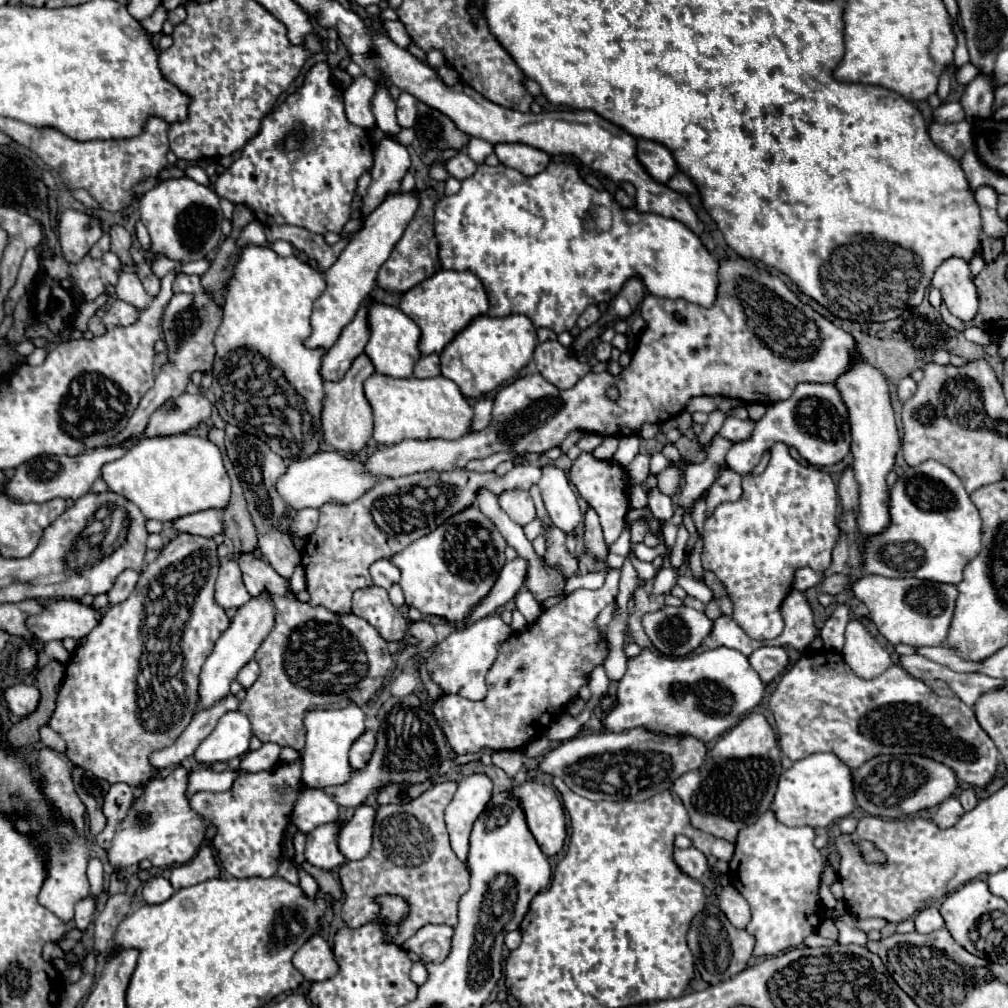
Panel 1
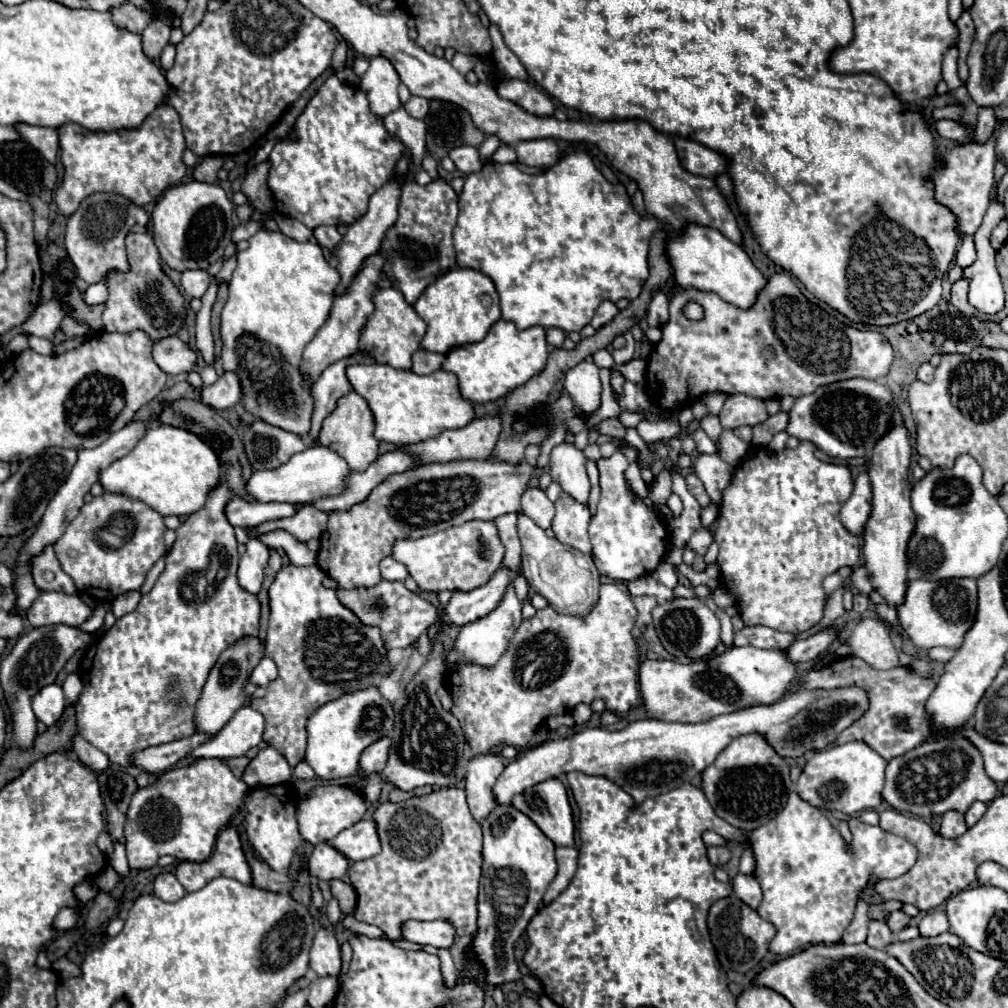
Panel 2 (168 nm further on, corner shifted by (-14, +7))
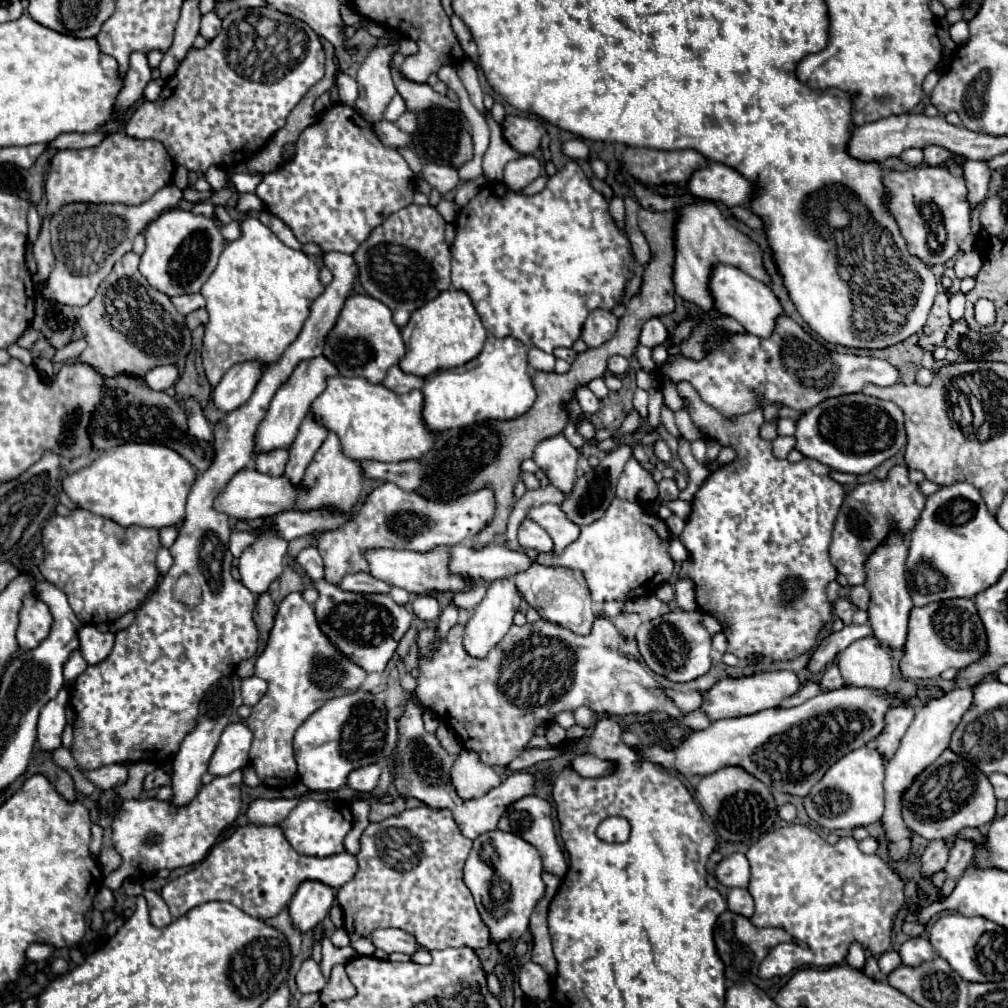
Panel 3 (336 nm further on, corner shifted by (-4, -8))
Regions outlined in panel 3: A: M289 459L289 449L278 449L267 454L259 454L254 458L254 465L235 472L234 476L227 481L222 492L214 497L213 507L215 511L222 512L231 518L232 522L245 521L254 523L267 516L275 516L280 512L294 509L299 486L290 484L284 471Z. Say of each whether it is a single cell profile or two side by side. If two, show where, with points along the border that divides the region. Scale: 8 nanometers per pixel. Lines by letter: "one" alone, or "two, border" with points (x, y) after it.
A: two, border (254, 465), (263, 473), (273, 476), (282, 475)

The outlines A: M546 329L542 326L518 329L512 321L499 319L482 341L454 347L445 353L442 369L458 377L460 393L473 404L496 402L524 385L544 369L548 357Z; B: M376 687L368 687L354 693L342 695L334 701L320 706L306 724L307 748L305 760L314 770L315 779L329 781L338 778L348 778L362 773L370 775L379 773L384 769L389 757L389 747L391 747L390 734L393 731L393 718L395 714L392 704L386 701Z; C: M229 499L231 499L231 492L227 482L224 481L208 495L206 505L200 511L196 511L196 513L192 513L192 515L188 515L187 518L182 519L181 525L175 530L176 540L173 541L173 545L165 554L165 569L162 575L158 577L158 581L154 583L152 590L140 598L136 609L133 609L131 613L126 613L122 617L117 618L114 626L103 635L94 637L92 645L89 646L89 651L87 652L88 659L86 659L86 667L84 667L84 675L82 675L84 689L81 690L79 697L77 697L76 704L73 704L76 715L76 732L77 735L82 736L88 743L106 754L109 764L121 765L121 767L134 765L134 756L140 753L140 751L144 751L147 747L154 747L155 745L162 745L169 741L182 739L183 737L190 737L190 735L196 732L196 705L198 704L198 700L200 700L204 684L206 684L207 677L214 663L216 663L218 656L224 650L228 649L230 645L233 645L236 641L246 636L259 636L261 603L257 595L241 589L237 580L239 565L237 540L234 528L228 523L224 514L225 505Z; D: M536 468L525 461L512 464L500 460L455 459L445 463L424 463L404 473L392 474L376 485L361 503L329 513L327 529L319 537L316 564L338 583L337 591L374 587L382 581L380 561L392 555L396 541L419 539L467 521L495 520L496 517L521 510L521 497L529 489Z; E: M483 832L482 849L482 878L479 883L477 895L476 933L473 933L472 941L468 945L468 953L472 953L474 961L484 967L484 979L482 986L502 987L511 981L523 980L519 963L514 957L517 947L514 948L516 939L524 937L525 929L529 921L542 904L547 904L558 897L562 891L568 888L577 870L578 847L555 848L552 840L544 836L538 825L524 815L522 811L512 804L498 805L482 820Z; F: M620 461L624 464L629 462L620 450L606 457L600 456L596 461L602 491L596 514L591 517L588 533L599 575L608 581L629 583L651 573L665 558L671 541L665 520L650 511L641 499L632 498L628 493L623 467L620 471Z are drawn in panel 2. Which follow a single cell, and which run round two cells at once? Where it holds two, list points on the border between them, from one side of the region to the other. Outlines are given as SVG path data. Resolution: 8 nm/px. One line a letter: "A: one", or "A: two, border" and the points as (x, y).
A: one
B: two, border (389, 736), (381, 736), (374, 740), (360, 754), (358, 760), (360, 772)
C: one
D: one
E: two, border (555, 848), (556, 874), (543, 892), (543, 903)
F: one

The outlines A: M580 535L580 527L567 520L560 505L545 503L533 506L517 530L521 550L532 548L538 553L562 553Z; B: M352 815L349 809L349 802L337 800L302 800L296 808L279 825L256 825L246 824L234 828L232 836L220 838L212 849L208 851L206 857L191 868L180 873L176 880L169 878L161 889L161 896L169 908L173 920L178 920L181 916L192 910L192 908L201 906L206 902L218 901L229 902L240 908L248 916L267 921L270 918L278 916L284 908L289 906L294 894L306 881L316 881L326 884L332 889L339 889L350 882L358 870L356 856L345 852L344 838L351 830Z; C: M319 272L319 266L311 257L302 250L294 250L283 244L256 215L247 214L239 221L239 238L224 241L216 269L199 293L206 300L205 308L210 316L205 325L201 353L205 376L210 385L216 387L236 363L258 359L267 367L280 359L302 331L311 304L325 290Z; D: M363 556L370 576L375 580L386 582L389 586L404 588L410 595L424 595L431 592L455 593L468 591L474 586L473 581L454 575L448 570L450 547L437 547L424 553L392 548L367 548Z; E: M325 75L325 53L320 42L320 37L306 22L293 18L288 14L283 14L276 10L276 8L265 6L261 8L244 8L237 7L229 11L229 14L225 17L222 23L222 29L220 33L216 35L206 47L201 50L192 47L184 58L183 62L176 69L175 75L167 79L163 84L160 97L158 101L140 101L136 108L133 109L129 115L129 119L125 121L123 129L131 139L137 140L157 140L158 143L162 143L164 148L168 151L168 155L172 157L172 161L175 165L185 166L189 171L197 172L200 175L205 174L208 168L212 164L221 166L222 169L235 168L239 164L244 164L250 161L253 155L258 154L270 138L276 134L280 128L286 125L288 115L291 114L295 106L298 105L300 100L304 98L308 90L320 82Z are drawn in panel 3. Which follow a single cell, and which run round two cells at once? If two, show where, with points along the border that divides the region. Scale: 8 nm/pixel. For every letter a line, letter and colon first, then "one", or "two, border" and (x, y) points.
A: two, border (525, 519), (531, 519), (548, 534), (553, 542), (553, 550)
B: two, border (278, 825), (281, 827), (287, 842), (303, 855), (325, 857), (344, 851)
C: one
D: one
E: one

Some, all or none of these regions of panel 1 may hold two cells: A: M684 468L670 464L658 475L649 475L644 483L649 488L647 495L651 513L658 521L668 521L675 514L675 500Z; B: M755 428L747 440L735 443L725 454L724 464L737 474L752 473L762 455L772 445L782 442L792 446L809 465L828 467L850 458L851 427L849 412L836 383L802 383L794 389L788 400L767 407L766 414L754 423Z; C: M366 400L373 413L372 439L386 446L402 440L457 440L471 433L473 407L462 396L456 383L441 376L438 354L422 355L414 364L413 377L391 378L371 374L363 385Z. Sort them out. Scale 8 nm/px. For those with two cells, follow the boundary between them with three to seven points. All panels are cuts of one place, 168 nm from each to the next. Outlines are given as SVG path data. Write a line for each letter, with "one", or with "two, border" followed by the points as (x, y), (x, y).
A: two, border (656, 476), (656, 486), (663, 493), (673, 498)
B: one
C: two, border (440, 375), (423, 378), (413, 377)

